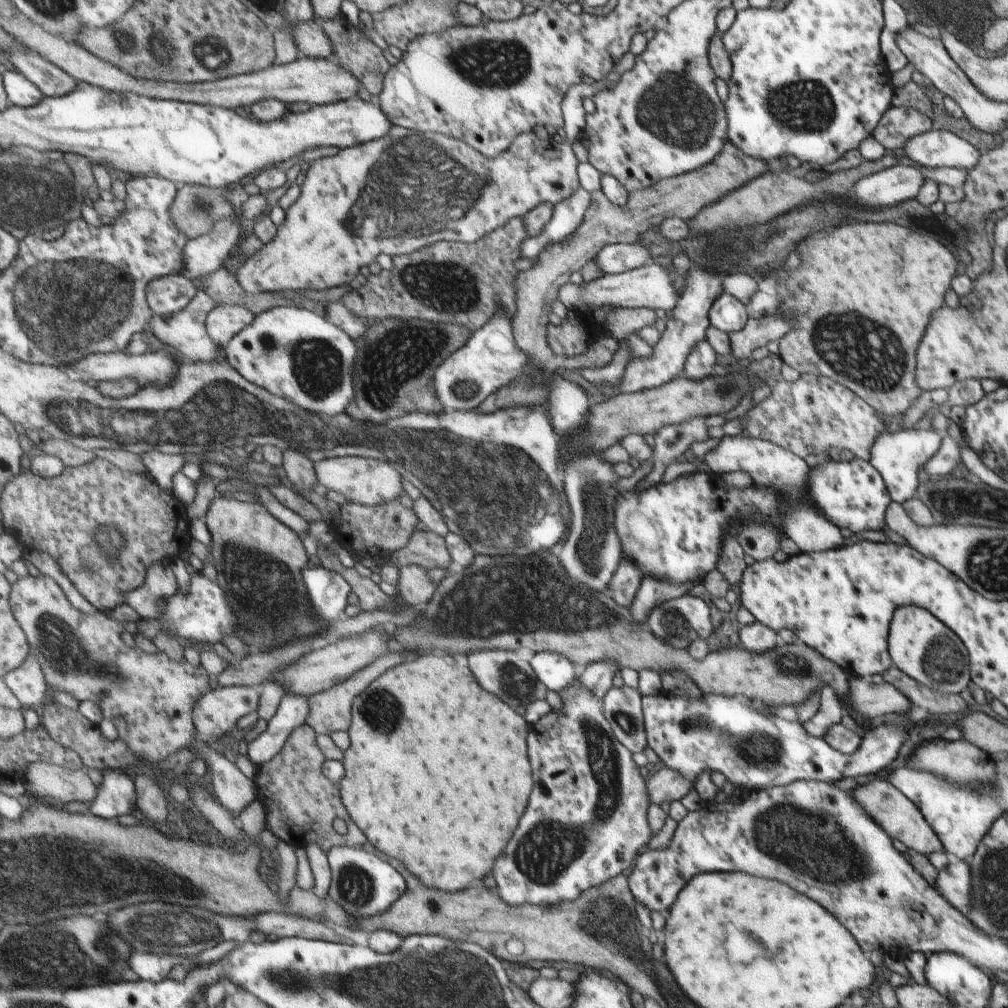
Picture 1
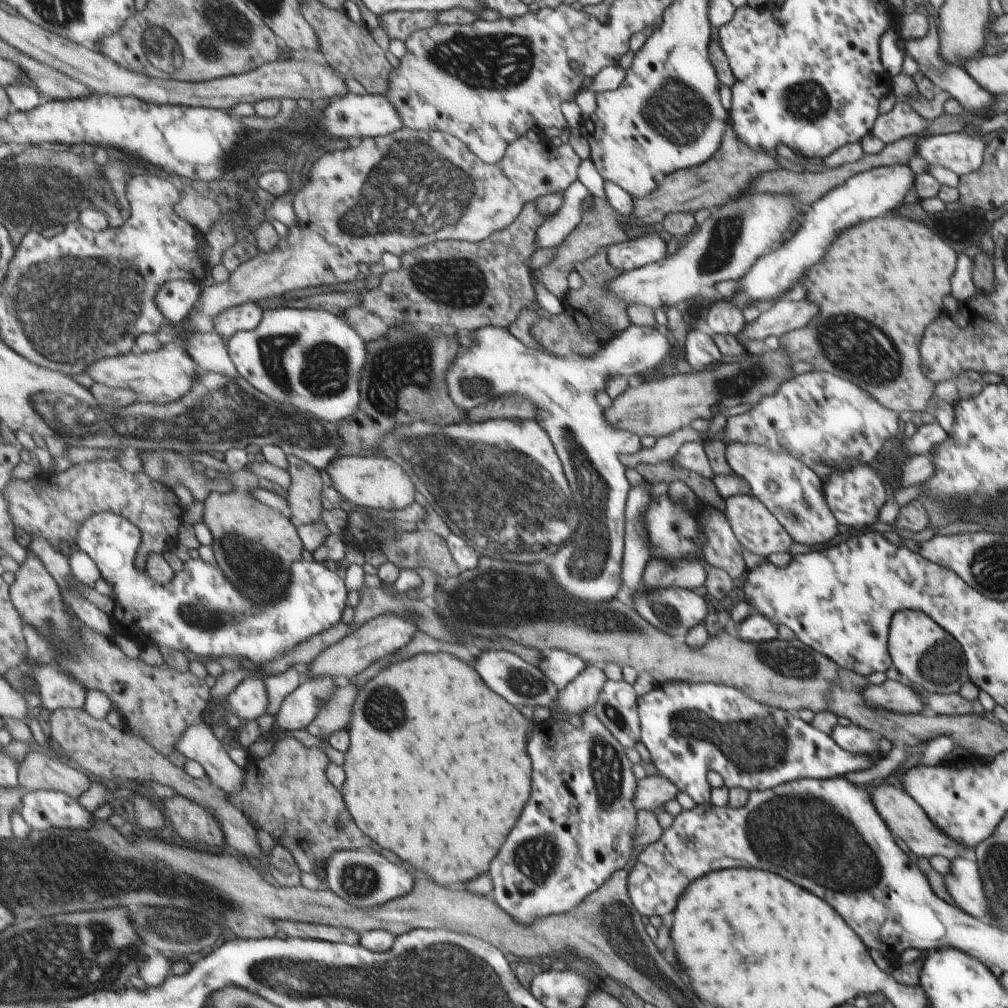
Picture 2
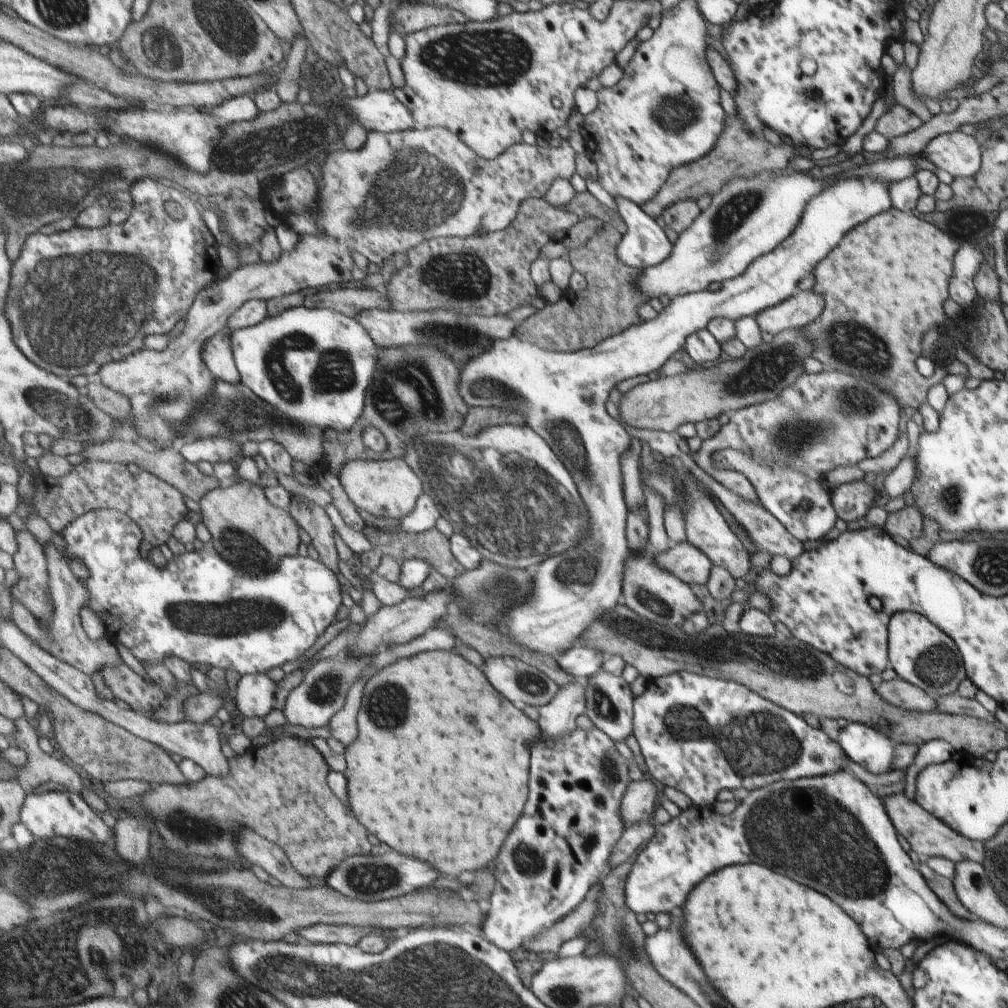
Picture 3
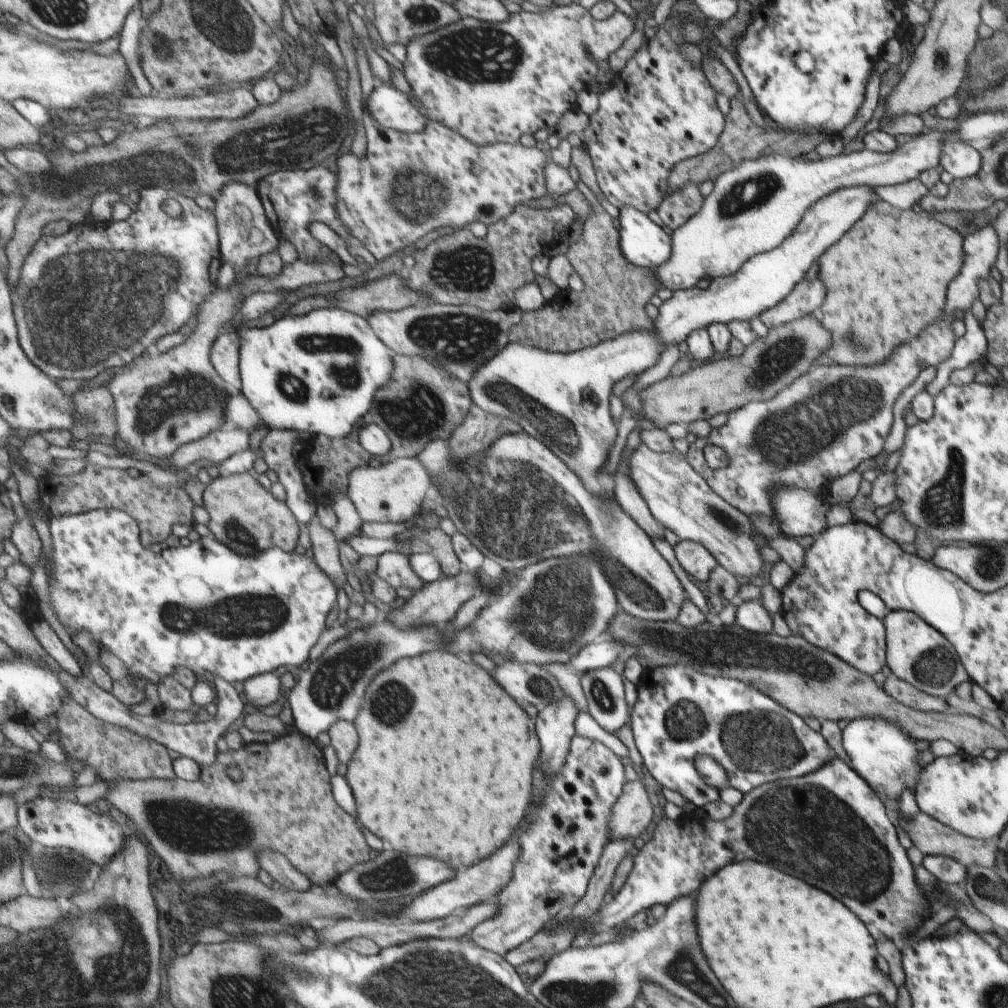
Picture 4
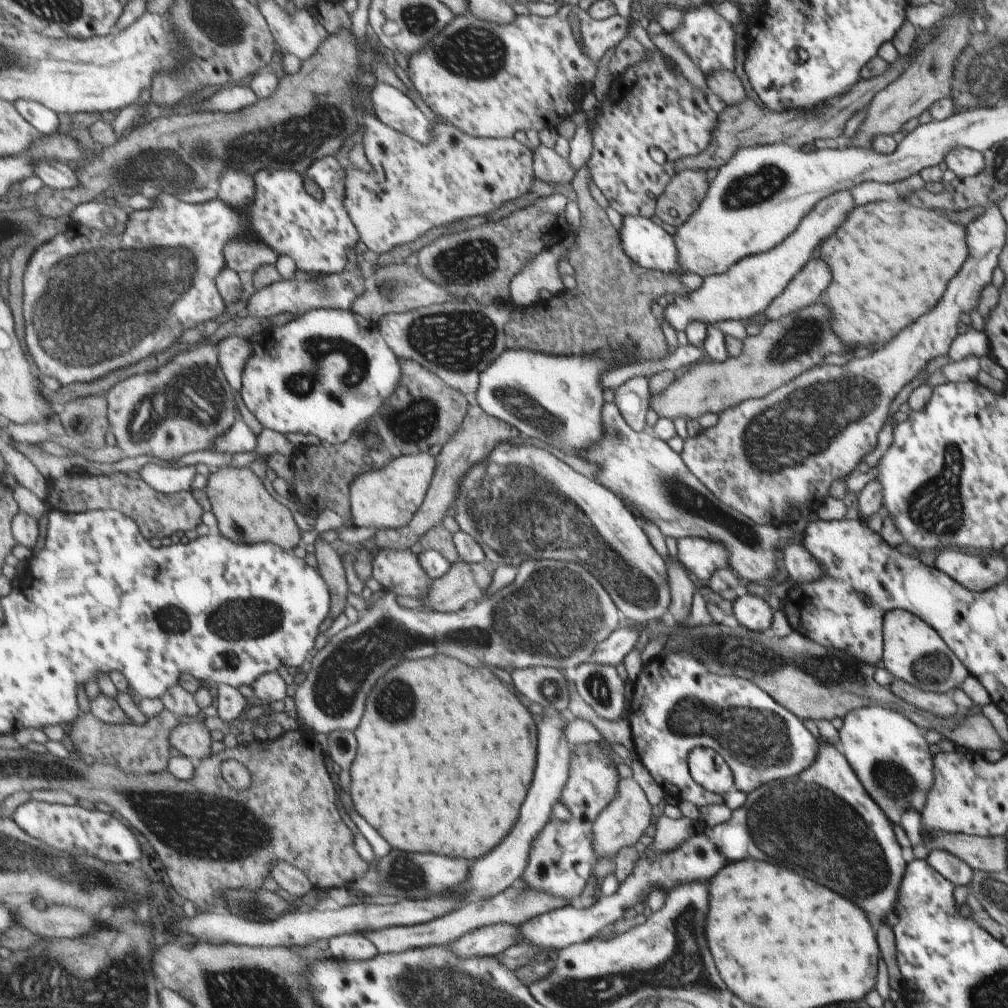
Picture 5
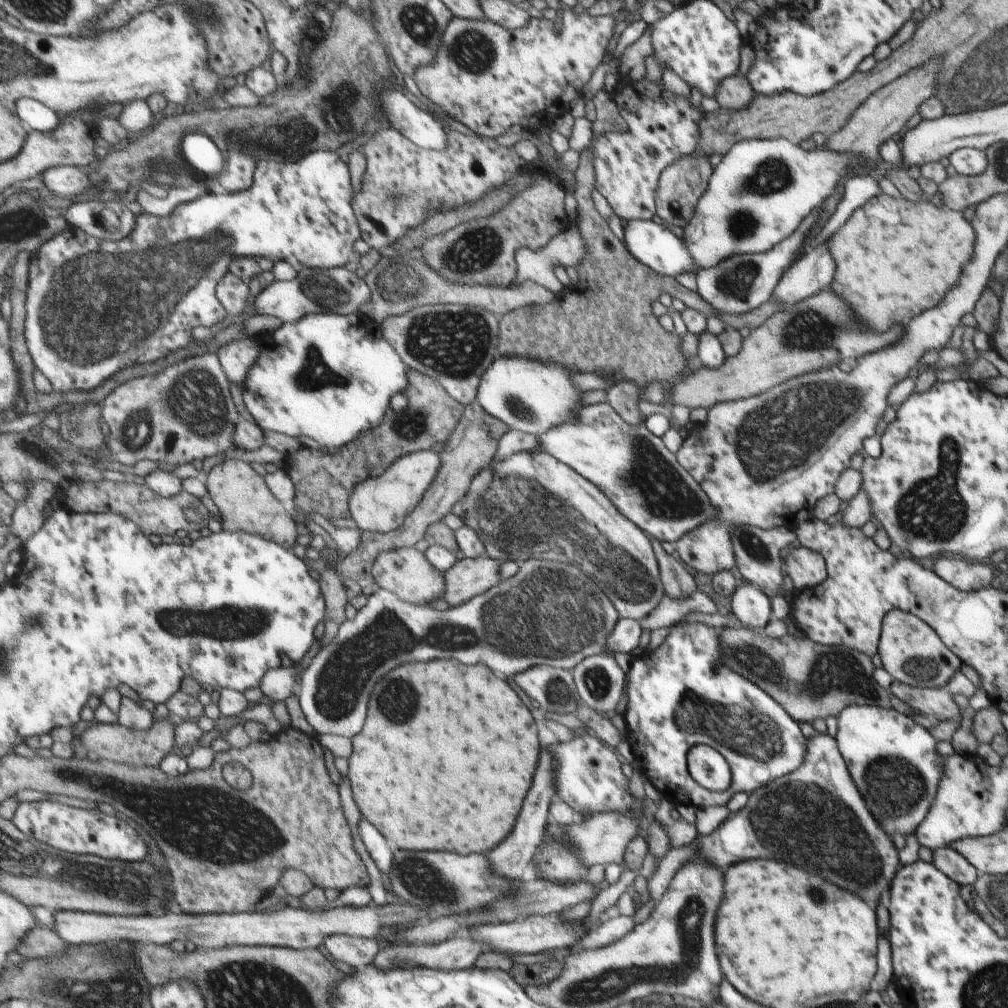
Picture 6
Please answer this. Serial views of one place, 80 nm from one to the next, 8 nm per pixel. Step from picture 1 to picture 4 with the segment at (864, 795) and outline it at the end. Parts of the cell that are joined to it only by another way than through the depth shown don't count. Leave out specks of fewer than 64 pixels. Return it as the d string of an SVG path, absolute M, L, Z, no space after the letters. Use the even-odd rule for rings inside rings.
M919 811L914 818L898 820L898 824L900 824L906 831L906 834L910 836L913 846L916 846L924 855L946 855L966 868L976 865L990 869L995 865L995 856L997 855L995 839L987 841L966 836L950 828L948 825L944 825L942 821L928 816L928 813L924 811Z

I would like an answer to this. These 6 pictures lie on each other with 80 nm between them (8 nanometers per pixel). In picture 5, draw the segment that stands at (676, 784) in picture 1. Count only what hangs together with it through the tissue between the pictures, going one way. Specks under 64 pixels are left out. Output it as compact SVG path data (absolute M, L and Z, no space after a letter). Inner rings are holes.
M634 777L624 779L620 783L620 792L615 796L614 802L610 803L599 818L595 820L595 852L598 857L618 857L618 852L624 847L636 847L645 842L644 831L652 822L651 805L646 799L642 787L638 785Z

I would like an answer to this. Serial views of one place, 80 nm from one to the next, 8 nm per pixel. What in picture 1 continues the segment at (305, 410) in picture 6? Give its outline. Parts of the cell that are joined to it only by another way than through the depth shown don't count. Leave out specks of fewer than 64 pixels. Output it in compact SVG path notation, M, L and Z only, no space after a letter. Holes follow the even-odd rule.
M296 306L277 307L261 313L254 326L240 332L224 349L230 364L250 382L302 408L308 408L308 412L316 412L317 415L326 415L332 419L348 413L352 400L356 398L352 371L348 370L356 368L356 360L360 358L361 352L357 339L342 325L336 324L326 314Z

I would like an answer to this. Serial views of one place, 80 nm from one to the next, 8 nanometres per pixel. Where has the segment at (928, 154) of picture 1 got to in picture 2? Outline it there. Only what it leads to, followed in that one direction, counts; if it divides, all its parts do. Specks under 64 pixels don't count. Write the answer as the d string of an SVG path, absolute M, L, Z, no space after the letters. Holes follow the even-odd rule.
M960 133L932 134L918 139L917 156L929 166L941 166L958 177L975 172L983 162L985 142L982 138Z

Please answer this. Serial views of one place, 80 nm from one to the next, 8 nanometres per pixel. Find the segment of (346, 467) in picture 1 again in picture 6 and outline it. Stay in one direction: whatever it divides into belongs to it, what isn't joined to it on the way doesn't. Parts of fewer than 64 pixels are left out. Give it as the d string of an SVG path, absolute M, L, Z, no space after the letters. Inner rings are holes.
M431 450L415 452L399 458L384 474L367 478L356 487L356 492L352 495L352 517L364 531L387 533L402 528L407 523L408 517L423 503L442 467L442 456Z

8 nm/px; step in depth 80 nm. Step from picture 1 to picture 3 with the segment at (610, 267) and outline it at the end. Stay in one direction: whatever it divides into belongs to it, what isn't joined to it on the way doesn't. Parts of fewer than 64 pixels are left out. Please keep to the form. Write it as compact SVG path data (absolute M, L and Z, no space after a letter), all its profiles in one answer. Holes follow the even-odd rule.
M618 195L615 203L618 214L628 226L628 232L620 239L615 250L618 260L641 270L667 259L674 245L668 242L664 230L635 202Z

